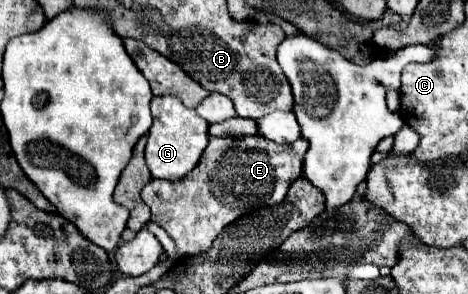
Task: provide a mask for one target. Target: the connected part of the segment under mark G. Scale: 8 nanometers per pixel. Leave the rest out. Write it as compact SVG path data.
M155 96L151 102L151 112L153 126L147 134L145 148L145 160L151 170L151 176L163 180L181 180L195 168L209 142L209 122L205 118L199 118L193 108L183 106L183 102L175 96Z

